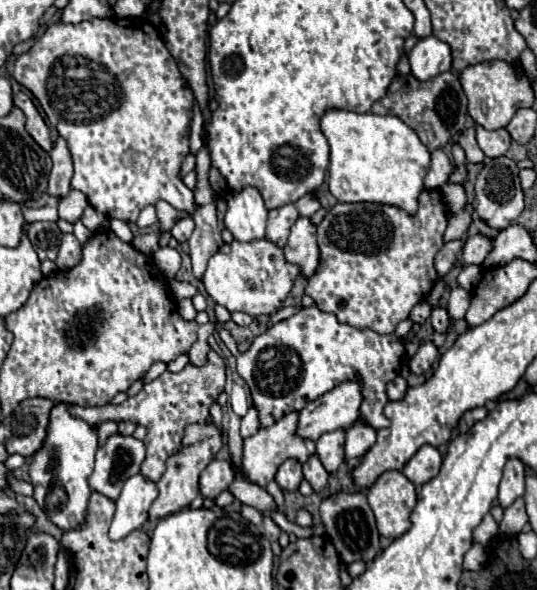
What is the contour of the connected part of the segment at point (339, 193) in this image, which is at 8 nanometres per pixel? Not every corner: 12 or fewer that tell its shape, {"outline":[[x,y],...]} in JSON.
{"outline":[[332,108],[338,202],[416,212],[430,152],[396,116]]}

